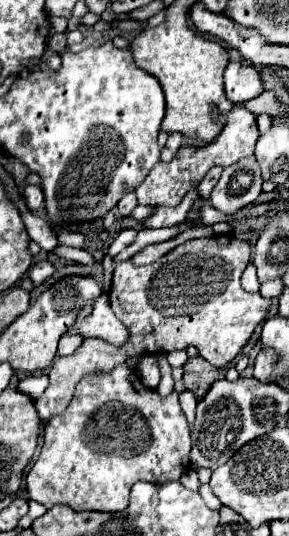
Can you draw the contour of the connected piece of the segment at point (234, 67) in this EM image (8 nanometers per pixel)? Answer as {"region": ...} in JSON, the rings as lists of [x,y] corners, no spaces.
{"region":[[[229,63],[225,69],[225,93],[233,103],[245,103],[263,93],[263,81],[253,65]]]}

